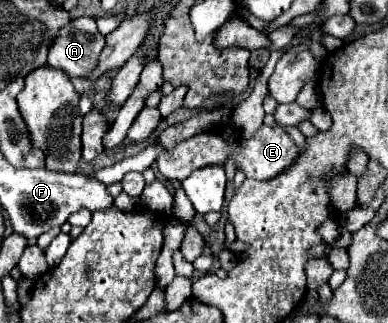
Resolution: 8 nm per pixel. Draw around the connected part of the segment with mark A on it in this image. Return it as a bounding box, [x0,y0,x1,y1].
[48,17,104,77]

